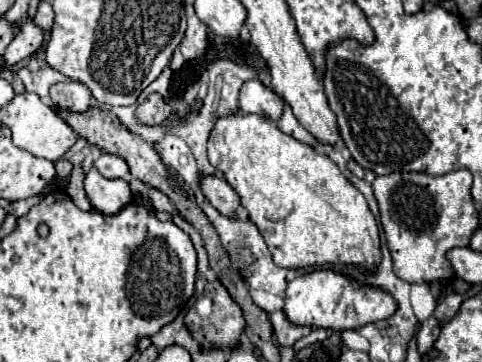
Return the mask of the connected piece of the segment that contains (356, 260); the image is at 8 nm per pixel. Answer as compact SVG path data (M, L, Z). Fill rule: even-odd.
M234 113L220 117L208 141L210 163L222 171L224 179L238 193L248 217L258 225L276 265L298 269L298 267L322 267L328 263L364 265L374 269L380 263L380 233L372 211L364 195L340 173L336 163L328 155L314 147L296 141L282 133L274 121L258 115Z

